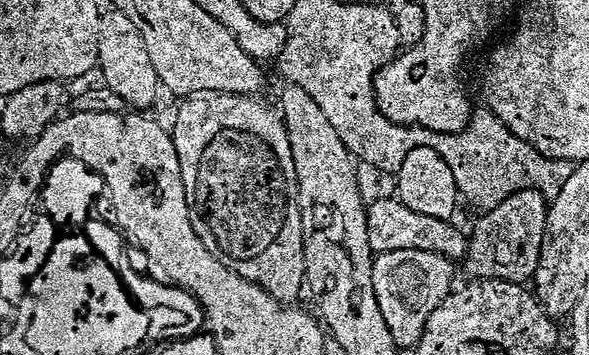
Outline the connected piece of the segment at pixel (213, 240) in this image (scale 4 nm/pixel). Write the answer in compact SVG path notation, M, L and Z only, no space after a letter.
M198 92L184 96L178 101L179 109L175 112L173 139L189 218L205 250L241 278L261 286L261 290L268 292L277 302L291 306L302 292L304 295L307 282L297 170L282 115L259 99L263 98L224 92Z

